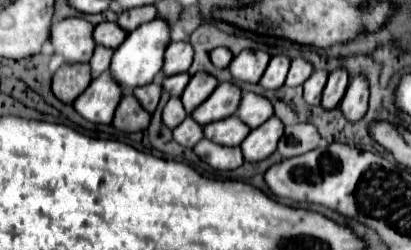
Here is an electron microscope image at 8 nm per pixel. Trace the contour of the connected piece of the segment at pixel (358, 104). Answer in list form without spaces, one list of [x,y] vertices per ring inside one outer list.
[[[356,73],[350,79],[350,85],[346,89],[346,95],[340,101],[340,109],[348,121],[358,121],[364,117],[368,109],[368,79],[364,73]]]

